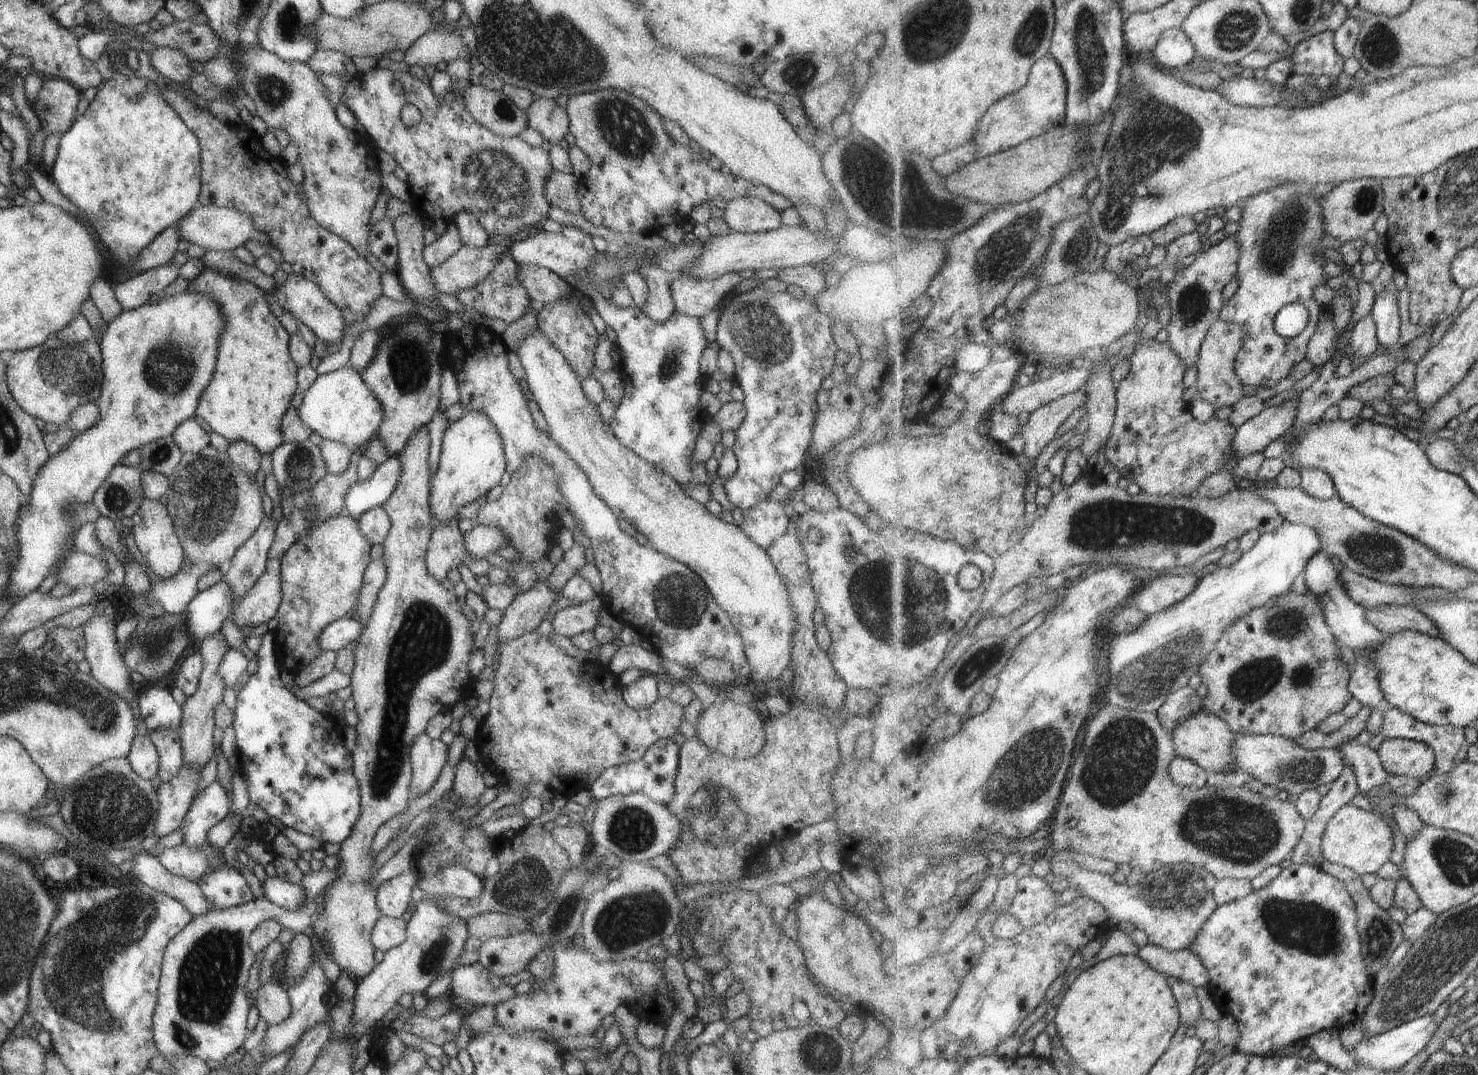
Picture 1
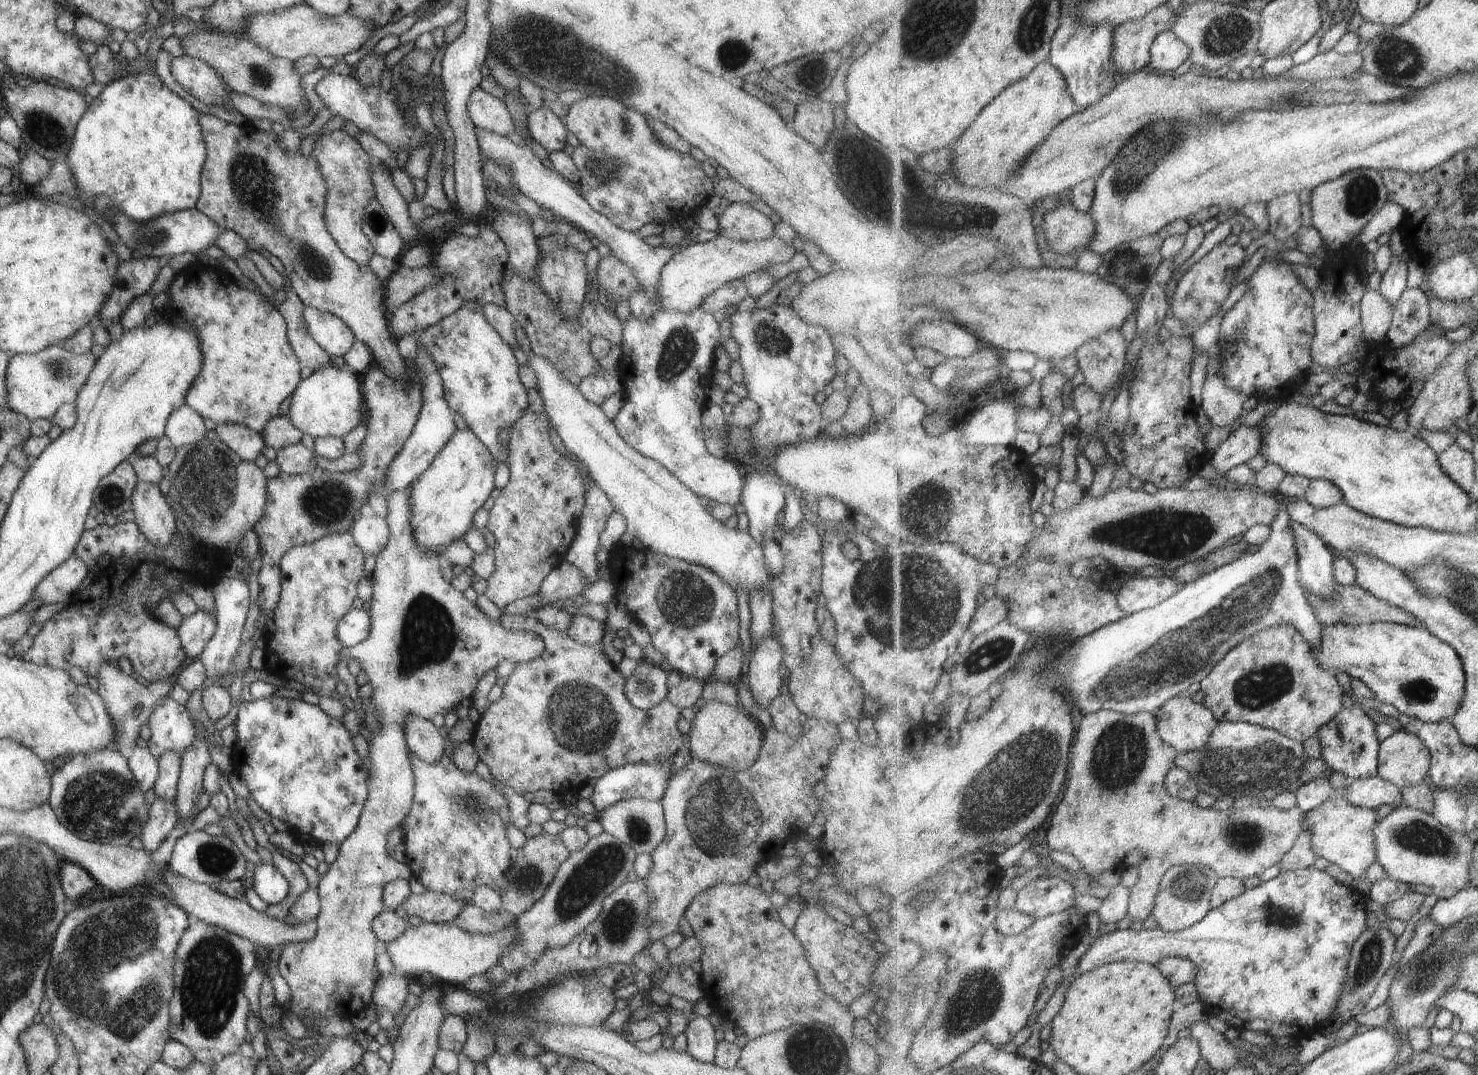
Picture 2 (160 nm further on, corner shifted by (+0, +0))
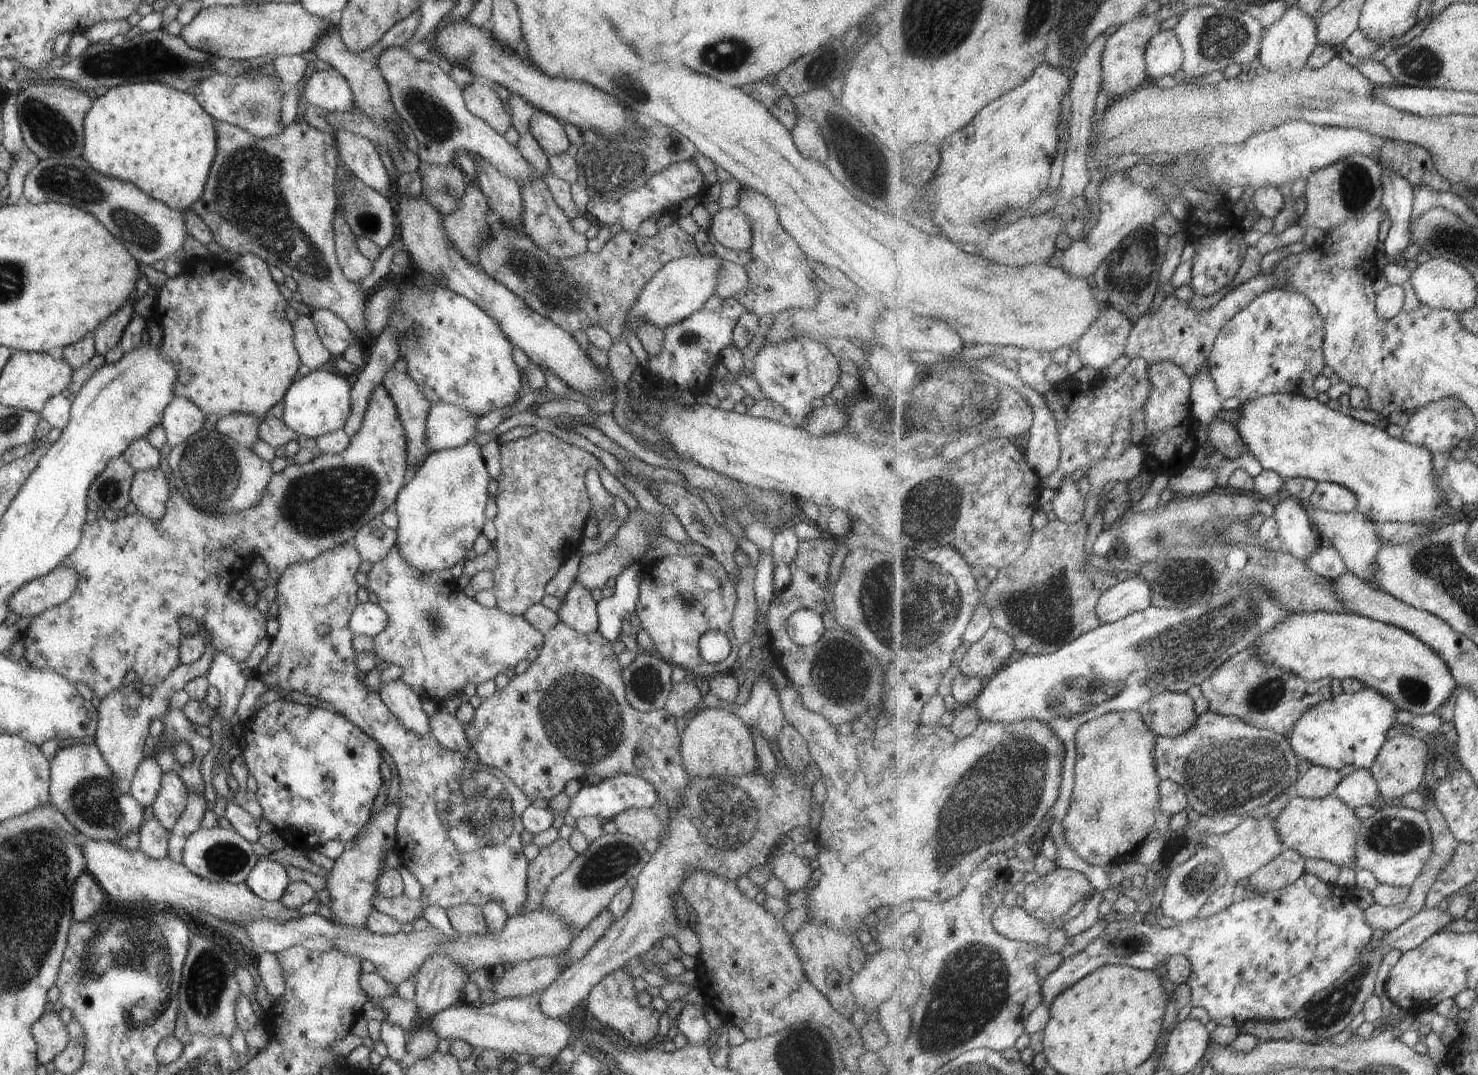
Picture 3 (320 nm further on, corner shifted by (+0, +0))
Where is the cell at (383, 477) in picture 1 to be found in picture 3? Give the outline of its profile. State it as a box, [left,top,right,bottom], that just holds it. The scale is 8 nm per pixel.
[424,403,477,453]

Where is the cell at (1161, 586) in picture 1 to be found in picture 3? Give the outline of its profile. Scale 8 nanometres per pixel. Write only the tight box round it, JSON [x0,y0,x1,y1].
[1097,576,1154,625]

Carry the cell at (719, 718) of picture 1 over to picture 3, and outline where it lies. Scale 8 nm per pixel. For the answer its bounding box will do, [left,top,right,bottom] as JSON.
[679,707,758,779]

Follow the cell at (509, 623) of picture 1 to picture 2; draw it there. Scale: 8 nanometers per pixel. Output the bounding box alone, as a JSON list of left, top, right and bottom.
[537,560,588,607]

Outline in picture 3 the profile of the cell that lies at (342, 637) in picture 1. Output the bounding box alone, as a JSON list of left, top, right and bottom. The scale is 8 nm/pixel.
[348,601,387,637]

